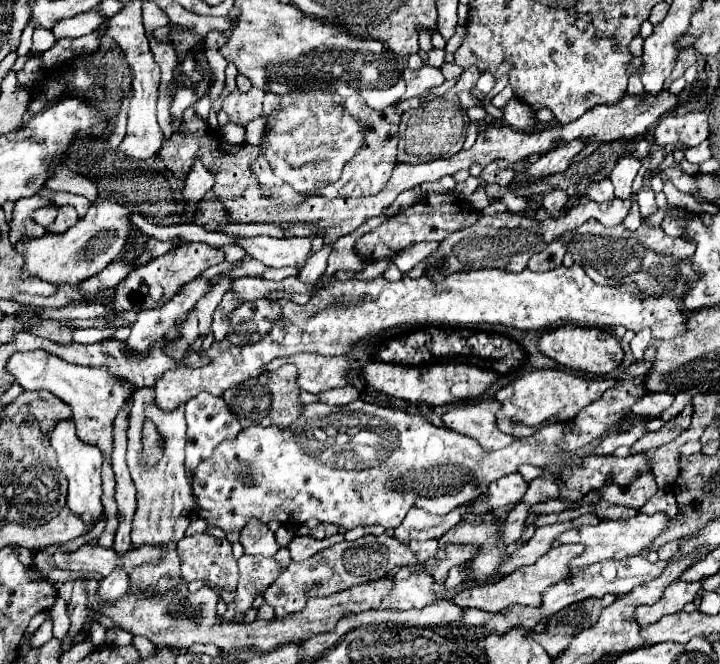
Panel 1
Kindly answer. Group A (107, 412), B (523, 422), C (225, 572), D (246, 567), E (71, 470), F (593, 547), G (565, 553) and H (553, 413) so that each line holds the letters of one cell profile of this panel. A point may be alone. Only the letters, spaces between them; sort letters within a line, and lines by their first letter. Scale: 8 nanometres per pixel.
A
B H
C
D
E
F
G

